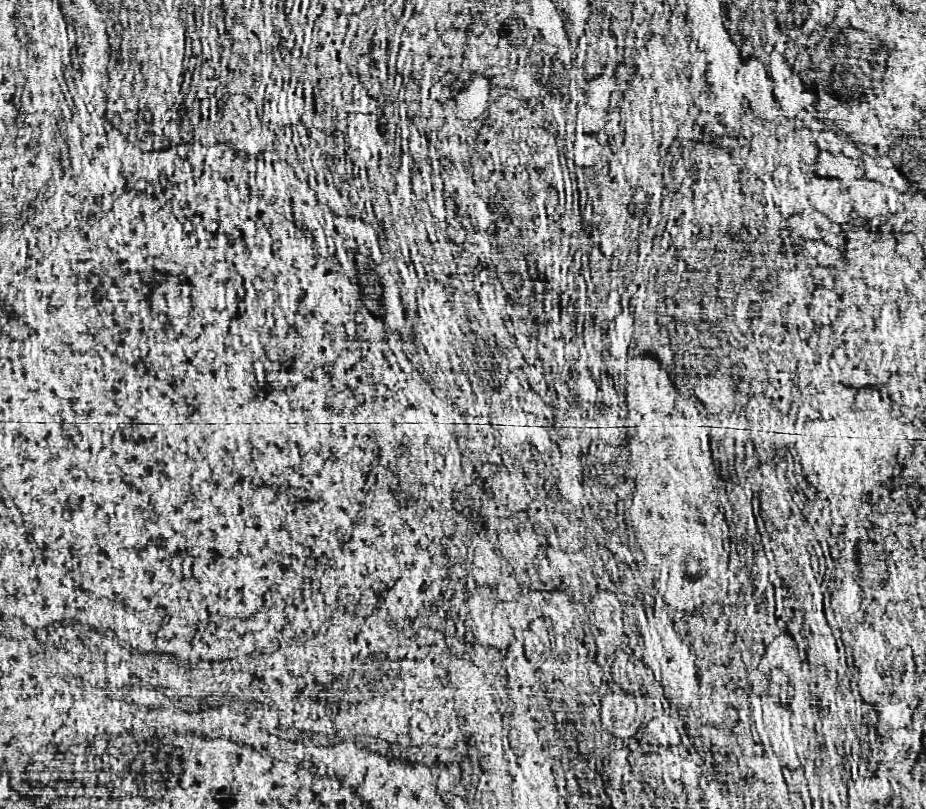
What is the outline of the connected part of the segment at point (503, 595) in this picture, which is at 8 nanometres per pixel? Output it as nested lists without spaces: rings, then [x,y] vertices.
[[[503,576],[499,586],[497,586],[497,598],[501,602],[509,602],[511,598],[515,598],[521,592],[519,582],[515,580],[515,576]]]

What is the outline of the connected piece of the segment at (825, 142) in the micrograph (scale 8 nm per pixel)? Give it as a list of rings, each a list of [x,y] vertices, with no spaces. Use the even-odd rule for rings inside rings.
[[[825,130],[825,132],[817,134],[815,146],[817,146],[817,150],[825,150],[825,152],[831,152],[831,154],[837,154],[837,152],[841,152],[843,142],[833,130]]]

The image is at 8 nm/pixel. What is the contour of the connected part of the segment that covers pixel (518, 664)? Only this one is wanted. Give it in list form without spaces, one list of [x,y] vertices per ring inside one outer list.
[[[513,638],[505,650],[503,658],[505,670],[509,680],[513,680],[519,686],[531,686],[535,682],[535,670],[529,666],[529,662],[523,656],[523,646],[519,638]]]

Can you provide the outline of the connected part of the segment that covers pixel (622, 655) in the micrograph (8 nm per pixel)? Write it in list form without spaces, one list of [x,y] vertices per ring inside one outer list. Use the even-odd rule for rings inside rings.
[[[615,650],[613,654],[613,666],[611,666],[611,676],[613,682],[623,690],[623,692],[635,692],[639,690],[641,678],[633,666],[633,662],[629,660],[625,650]]]

